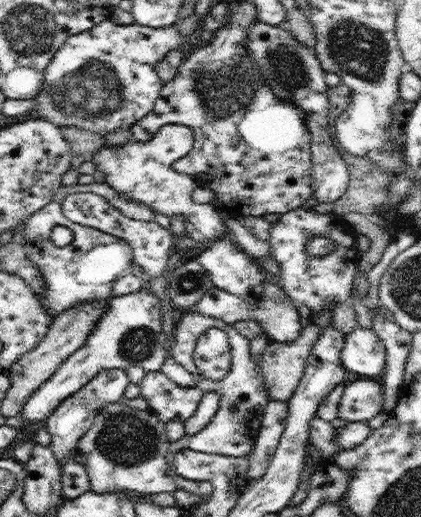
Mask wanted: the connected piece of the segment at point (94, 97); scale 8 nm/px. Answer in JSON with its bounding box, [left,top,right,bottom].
[30,18,185,136]

